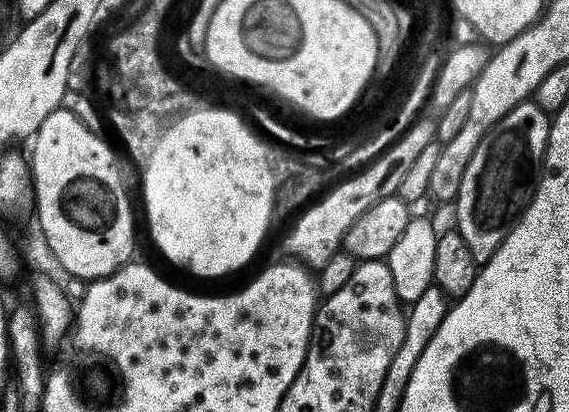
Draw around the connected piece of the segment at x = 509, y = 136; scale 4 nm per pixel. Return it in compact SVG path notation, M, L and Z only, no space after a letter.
M532 100L523 101L515 108L511 108L511 112L504 114L487 131L475 148L475 156L467 160L467 168L463 168L463 180L459 180L459 192L455 199L455 207L457 206L455 229L463 236L467 248L471 248L471 256L475 256L479 264L489 262L491 256L495 256L495 252L529 205L529 199L533 196L535 183L543 165L545 148L549 144L550 125L550 115L546 114L543 108L539 108Z

